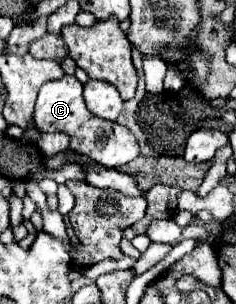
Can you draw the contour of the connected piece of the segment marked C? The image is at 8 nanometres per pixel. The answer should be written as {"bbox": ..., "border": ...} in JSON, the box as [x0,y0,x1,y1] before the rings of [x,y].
{"bbox":[33,76,139,168],"border":[[[63,76],[59,80],[45,82],[39,88],[33,118],[39,132],[65,132],[69,136],[69,150],[87,156],[101,166],[119,168],[139,156],[139,144],[125,126],[97,118],[87,110],[83,102],[83,84],[75,76]]]}

